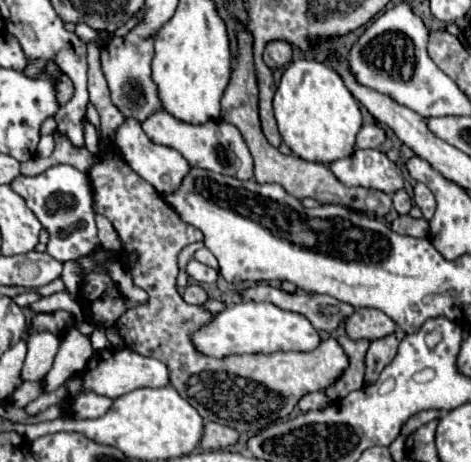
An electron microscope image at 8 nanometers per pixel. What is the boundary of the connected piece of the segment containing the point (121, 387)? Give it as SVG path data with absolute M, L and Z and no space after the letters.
M107 348L105 352L95 352L83 372L83 390L107 396L111 400L137 388L161 388L167 384L169 384L169 370L163 362L141 356L129 348L123 348L123 350Z

